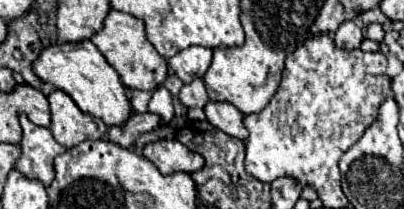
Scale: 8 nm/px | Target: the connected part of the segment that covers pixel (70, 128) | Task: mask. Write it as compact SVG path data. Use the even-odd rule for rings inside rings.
M64 91L50 93L48 101L50 101L50 113L52 113L50 131L54 139L66 149L72 149L74 145L86 139L96 141L106 135L108 127L100 119L82 113Z

